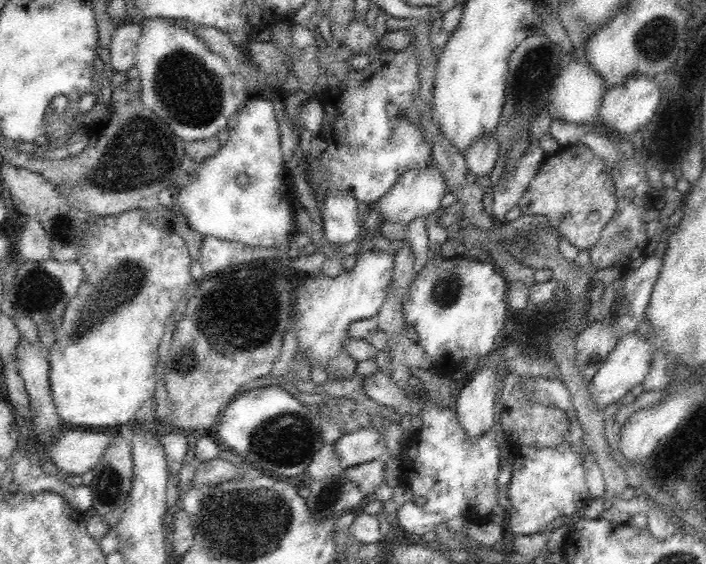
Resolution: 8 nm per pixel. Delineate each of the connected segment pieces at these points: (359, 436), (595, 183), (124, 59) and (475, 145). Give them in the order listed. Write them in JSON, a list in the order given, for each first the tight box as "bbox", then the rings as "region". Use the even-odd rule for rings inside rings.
[{"bbox":[335,426,387,467],"region":[[[375,426],[360,427],[356,432],[344,433],[335,442],[335,451],[346,467],[370,462],[387,456],[384,433]]]},{"bbox":[517,142,616,250],"region":[[[578,142],[547,156],[517,205],[523,213],[546,217],[579,250],[589,250],[616,212],[615,182],[604,159]]]},{"bbox":[109,19,141,73],"region":[[[134,19],[118,24],[109,44],[110,64],[114,72],[126,73],[134,66],[136,46],[141,32],[141,24]]]},{"bbox":[464,134,498,177],"region":[[[493,134],[472,142],[472,146],[464,154],[468,170],[474,172],[476,177],[488,176],[498,160],[498,149],[498,142]]]}]

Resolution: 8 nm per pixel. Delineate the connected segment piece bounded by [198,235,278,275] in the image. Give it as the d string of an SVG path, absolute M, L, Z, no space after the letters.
M204 236L200 248L199 263L203 274L212 274L230 265L277 258L277 247L246 246L241 242L224 240L215 236Z

